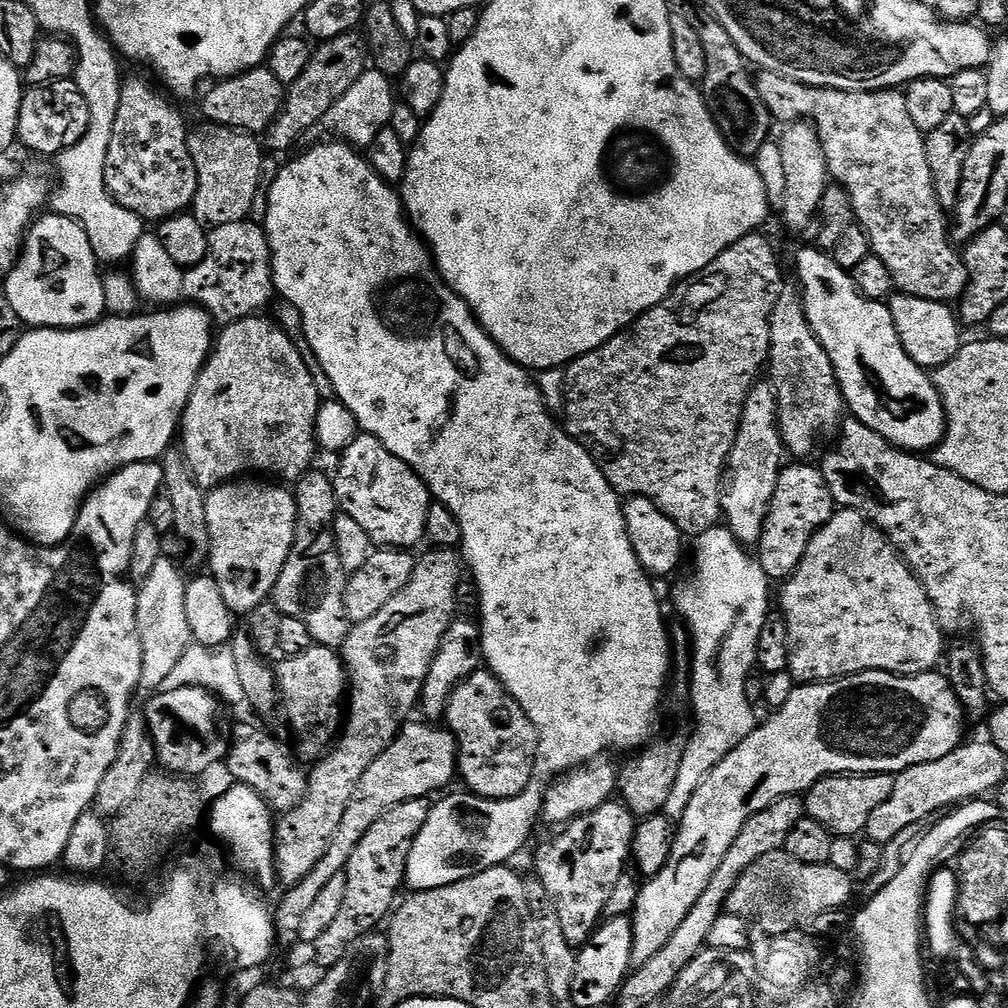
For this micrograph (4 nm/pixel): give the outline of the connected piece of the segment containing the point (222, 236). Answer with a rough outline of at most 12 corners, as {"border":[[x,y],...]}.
{"border":[[211,229],[183,297],[217,323],[275,297],[267,232]]}

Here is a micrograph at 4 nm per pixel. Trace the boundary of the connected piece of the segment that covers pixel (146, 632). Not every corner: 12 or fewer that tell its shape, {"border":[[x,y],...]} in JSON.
{"border":[[168,558],[138,588],[142,662],[157,681],[193,643]]}

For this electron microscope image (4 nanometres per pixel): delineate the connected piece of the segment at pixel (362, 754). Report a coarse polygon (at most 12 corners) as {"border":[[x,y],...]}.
{"border":[[432,548],[342,649],[346,723],[276,824],[301,884],[395,742],[452,625],[462,556]]}

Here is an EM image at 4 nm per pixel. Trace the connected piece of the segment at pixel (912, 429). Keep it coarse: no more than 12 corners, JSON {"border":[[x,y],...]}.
{"border":[[816,246],[797,254],[806,318],[847,411],[898,448],[944,437],[935,379]]}

